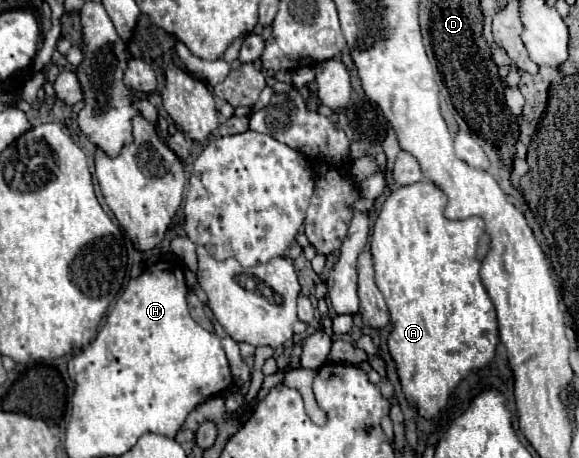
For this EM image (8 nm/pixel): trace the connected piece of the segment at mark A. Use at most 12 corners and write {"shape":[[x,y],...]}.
{"shape":[[396,188],[372,230],[402,392],[426,420],[492,364],[482,218]]}

